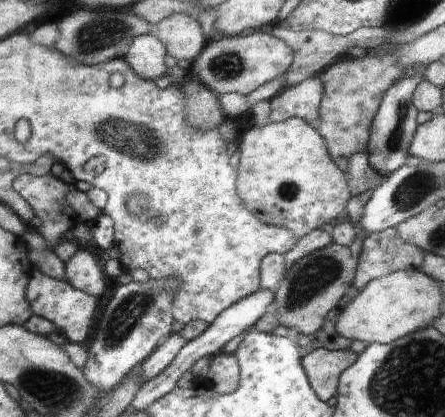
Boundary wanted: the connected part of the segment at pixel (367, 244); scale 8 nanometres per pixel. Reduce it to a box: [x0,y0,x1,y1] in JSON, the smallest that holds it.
[352,228,425,292]

